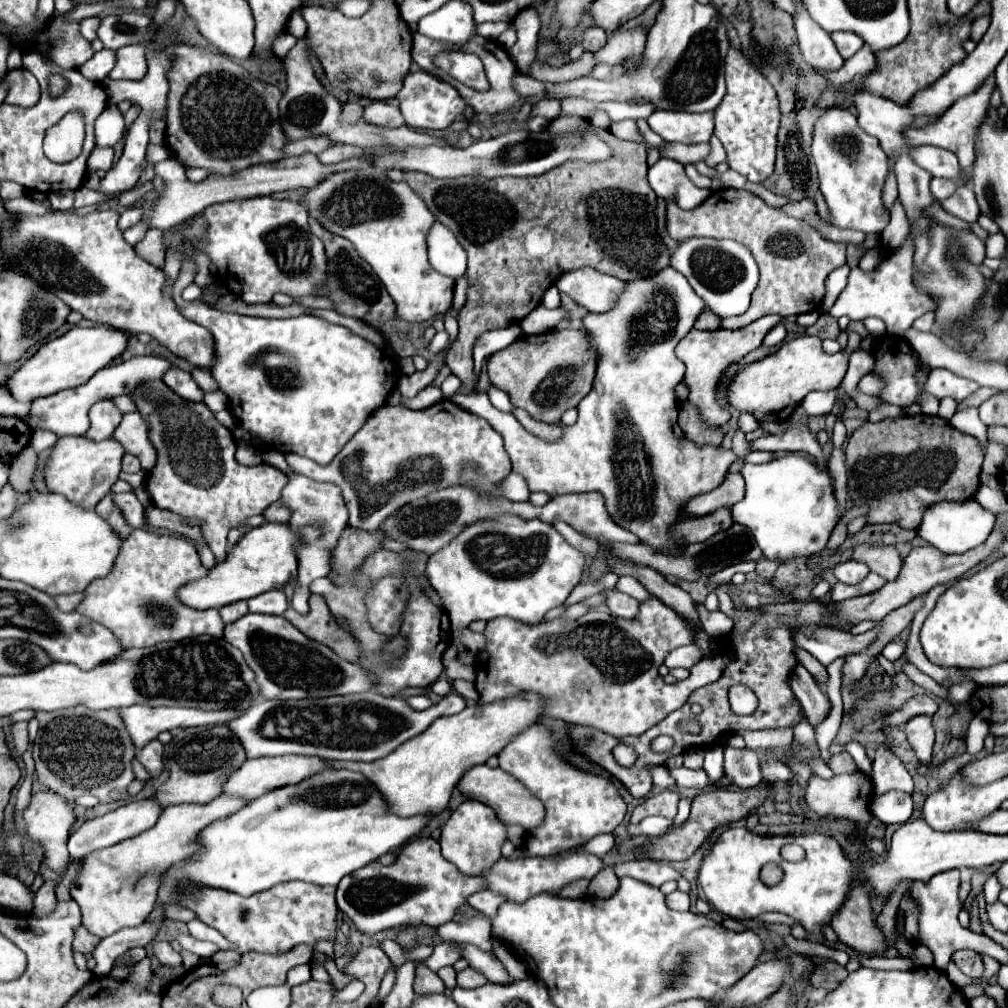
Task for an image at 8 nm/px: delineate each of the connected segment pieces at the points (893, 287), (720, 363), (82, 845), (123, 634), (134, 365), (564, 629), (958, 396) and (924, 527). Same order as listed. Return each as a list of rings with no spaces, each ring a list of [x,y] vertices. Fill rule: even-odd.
[[[910,234],[904,246],[892,252],[890,256],[886,256],[874,272],[862,272],[860,268],[852,270],[848,278],[848,286],[842,290],[842,294],[830,308],[830,316],[836,319],[840,316],[848,316],[850,320],[864,320],[864,318],[876,316],[886,322],[886,328],[890,334],[904,336],[904,332],[912,326],[916,318],[920,318],[922,314],[930,312],[936,306],[932,304],[932,298],[918,292],[912,282],[912,276],[914,276],[912,254],[914,254],[914,248],[912,248],[912,234]]]
[[[762,316],[760,320],[740,328],[740,330],[712,330],[712,332],[700,332],[700,330],[690,330],[680,344],[676,346],[676,356],[686,364],[686,376],[684,382],[690,388],[690,400],[692,404],[696,404],[700,408],[700,412],[704,414],[704,420],[708,420],[712,426],[724,426],[730,420],[730,408],[728,406],[720,406],[718,402],[718,386],[720,380],[726,372],[728,366],[740,362],[748,352],[756,350],[764,336],[780,322],[780,316]]]
[[[140,800],[140,802],[130,802],[130,804],[124,804],[100,818],[94,818],[94,820],[88,820],[84,822],[70,838],[68,838],[68,852],[72,858],[82,858],[84,854],[96,850],[96,848],[106,848],[106,846],[112,846],[112,844],[118,844],[120,840],[126,840],[126,838],[132,838],[148,828],[152,828],[152,824],[156,824],[158,816],[160,816],[162,808],[160,804],[156,804],[156,800]]]
[[[138,528],[124,540],[110,574],[94,580],[86,588],[86,596],[76,612],[114,632],[122,648],[152,646],[158,642],[196,638],[202,634],[222,638],[224,622],[220,620],[218,610],[194,610],[180,604],[176,598],[176,590],[182,584],[204,574],[206,568],[200,564],[194,544],[184,538]]]
[[[136,356],[130,358],[118,366],[110,366],[104,368],[100,372],[96,372],[86,384],[78,386],[78,388],[70,388],[70,390],[62,390],[56,392],[48,398],[40,398],[36,402],[32,402],[30,412],[24,416],[24,422],[30,426],[32,432],[36,430],[50,430],[54,432],[58,438],[62,436],[84,436],[86,430],[90,428],[90,420],[88,420],[88,410],[92,404],[96,404],[98,400],[106,400],[106,398],[114,398],[120,394],[130,394],[136,384],[144,382],[144,380],[156,380],[162,378],[162,374],[172,366],[172,362],[168,362],[162,356]]]
[[[656,596],[640,602],[640,612],[634,618],[586,612],[574,622],[556,618],[536,626],[512,618],[494,618],[484,634],[488,644],[486,650],[478,652],[476,660],[480,704],[534,692],[544,700],[544,716],[560,718],[568,724],[588,724],[612,736],[646,732],[648,726],[678,710],[690,692],[716,682],[730,662],[725,653],[704,658],[693,666],[688,678],[666,684],[658,674],[660,664],[674,646],[692,644],[698,628]]]
[[[932,368],[930,376],[928,376],[928,384],[926,390],[936,396],[936,398],[954,398],[956,402],[964,400],[966,396],[970,396],[974,390],[978,390],[978,384],[972,380],[966,380],[946,368]]]
[[[970,500],[964,504],[940,502],[940,504],[932,504],[930,512],[924,514],[922,524],[918,526],[918,534],[946,556],[962,554],[962,552],[968,552],[968,550],[984,544],[984,540],[990,536],[990,532],[994,528],[994,522],[996,522],[996,516],[990,510],[982,508],[976,500]]]

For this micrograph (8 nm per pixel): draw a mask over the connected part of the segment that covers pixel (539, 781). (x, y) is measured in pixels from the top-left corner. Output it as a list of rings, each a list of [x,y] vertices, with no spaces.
[[[534,724],[534,726],[526,728],[524,732],[520,732],[518,736],[514,736],[514,740],[508,742],[498,752],[498,762],[500,762],[498,766],[504,772],[516,776],[536,798],[542,800],[542,804],[546,808],[546,818],[544,818],[542,826],[526,834],[526,842],[524,842],[524,848],[522,848],[522,852],[526,856],[554,856],[554,854],[560,854],[560,852],[578,848],[578,846],[586,844],[588,840],[592,840],[598,834],[612,832],[624,820],[626,804],[620,798],[616,786],[610,780],[606,780],[606,778],[600,778],[600,776],[582,772],[582,770],[570,766],[568,762],[564,762],[556,754],[556,750],[554,750],[554,738],[552,738],[550,730],[546,726],[542,726],[542,724]]]

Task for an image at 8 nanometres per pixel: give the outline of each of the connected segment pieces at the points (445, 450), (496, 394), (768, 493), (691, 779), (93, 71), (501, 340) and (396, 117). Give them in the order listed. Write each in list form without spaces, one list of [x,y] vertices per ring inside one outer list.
[[[440,400],[440,404],[434,404],[426,410],[411,410],[402,405],[384,404],[368,418],[364,428],[356,432],[356,436],[340,450],[340,454],[336,454],[336,458],[330,464],[320,466],[314,464],[314,460],[296,454],[288,454],[286,462],[288,466],[292,466],[294,472],[304,474],[312,480],[338,484],[348,506],[350,528],[364,532],[376,532],[378,524],[384,522],[384,518],[388,518],[396,508],[408,504],[408,500],[418,500],[420,496],[426,496],[432,490],[454,484],[472,484],[484,490],[492,490],[496,482],[504,480],[510,474],[510,458],[504,450],[502,436],[494,428],[490,428],[490,424],[484,418],[456,408],[456,404],[452,404],[450,400]]]
[[[494,386],[488,388],[488,398],[490,398],[490,402],[492,402],[498,410],[502,410],[502,412],[512,412],[512,410],[514,410],[508,394],[502,392],[502,390],[498,390],[498,388],[494,388]]]
[[[786,454],[768,464],[744,462],[740,474],[746,482],[746,498],[732,508],[732,514],[738,524],[750,528],[768,560],[812,556],[824,550],[840,518],[826,470],[818,472],[804,456]]]
[[[682,766],[682,768],[674,768],[670,772],[672,772],[678,788],[706,788],[706,772],[702,768],[690,770],[690,768]]]
[[[112,50],[96,52],[84,66],[80,66],[80,74],[92,82],[102,82],[116,64],[116,54]]]
[[[508,326],[504,330],[494,330],[494,332],[484,332],[476,344],[474,344],[474,376],[478,378],[480,376],[480,366],[482,366],[482,360],[488,358],[490,354],[506,348],[508,344],[512,344],[518,336],[522,334],[522,328],[516,326]]]
[[[372,102],[372,104],[368,104],[364,108],[362,118],[372,122],[372,124],[376,124],[376,126],[388,126],[388,128],[392,128],[392,126],[396,128],[396,126],[406,124],[402,112],[396,106],[388,104],[388,102]]]

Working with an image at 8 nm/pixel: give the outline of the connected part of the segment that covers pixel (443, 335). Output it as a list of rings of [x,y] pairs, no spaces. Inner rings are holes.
[[[442,330],[437,332],[434,338],[432,339],[431,343],[429,344],[429,350],[434,353],[440,352],[444,349],[444,346],[448,344],[449,338],[446,330]]]

